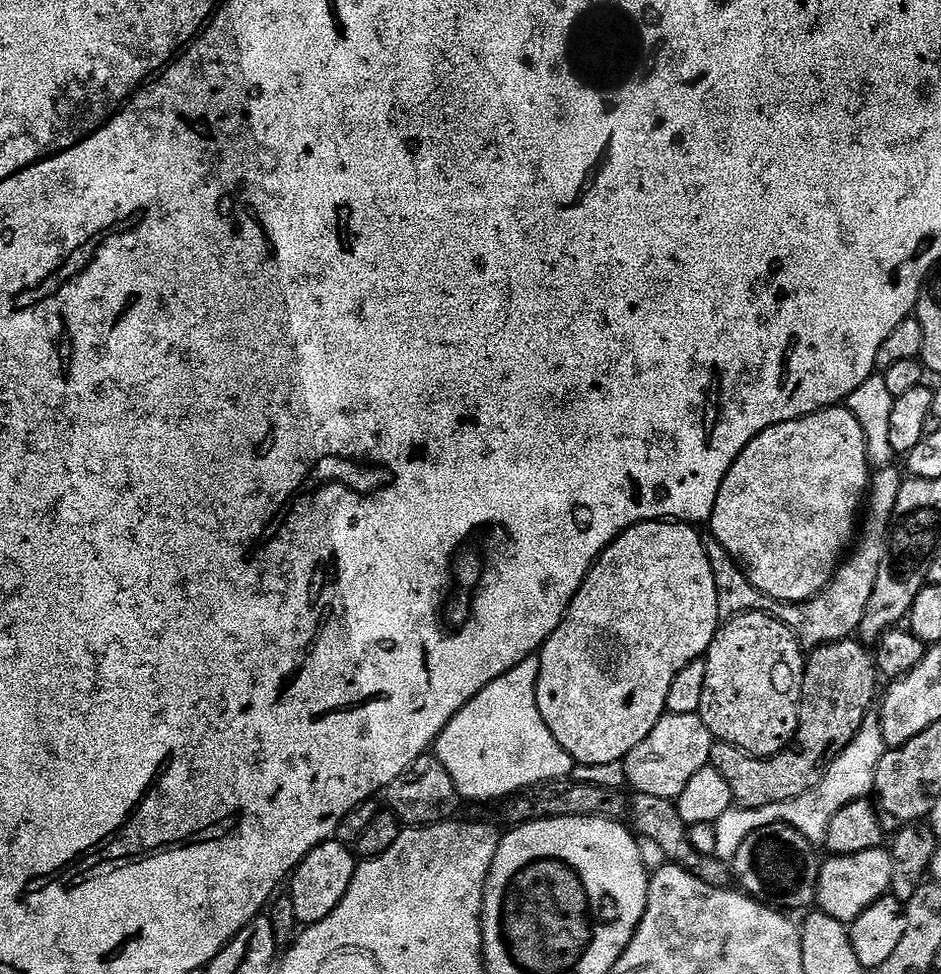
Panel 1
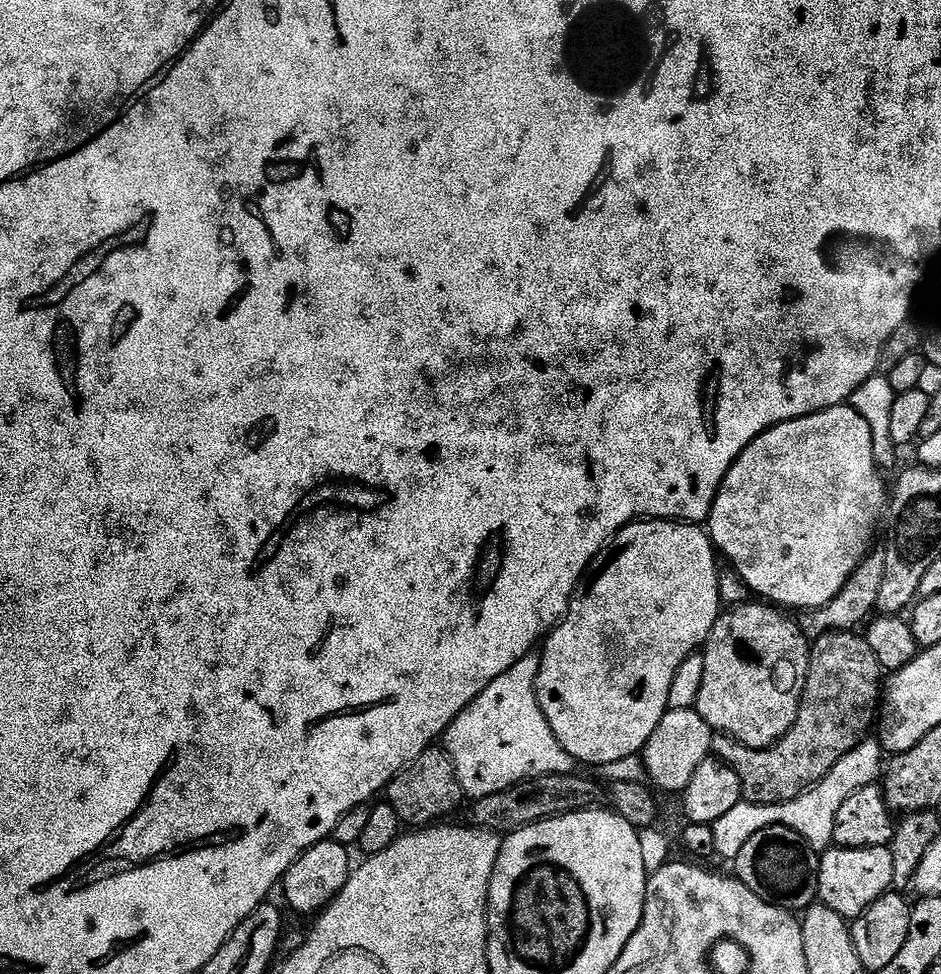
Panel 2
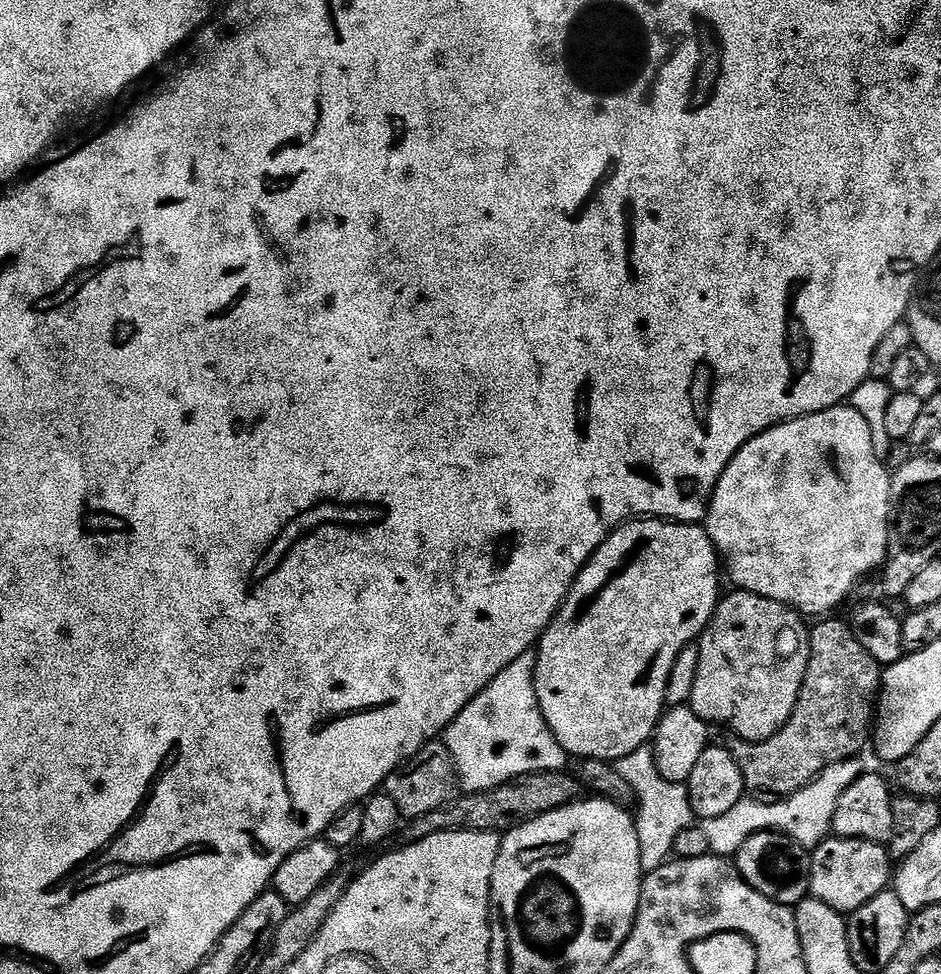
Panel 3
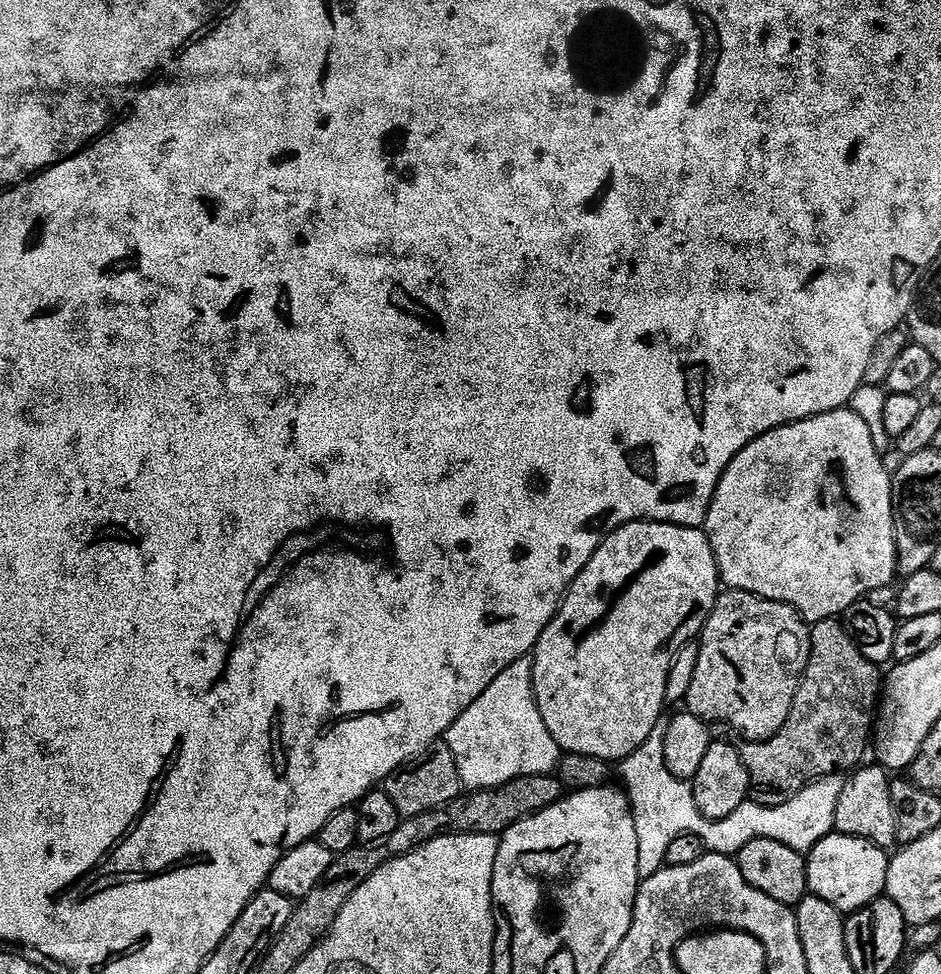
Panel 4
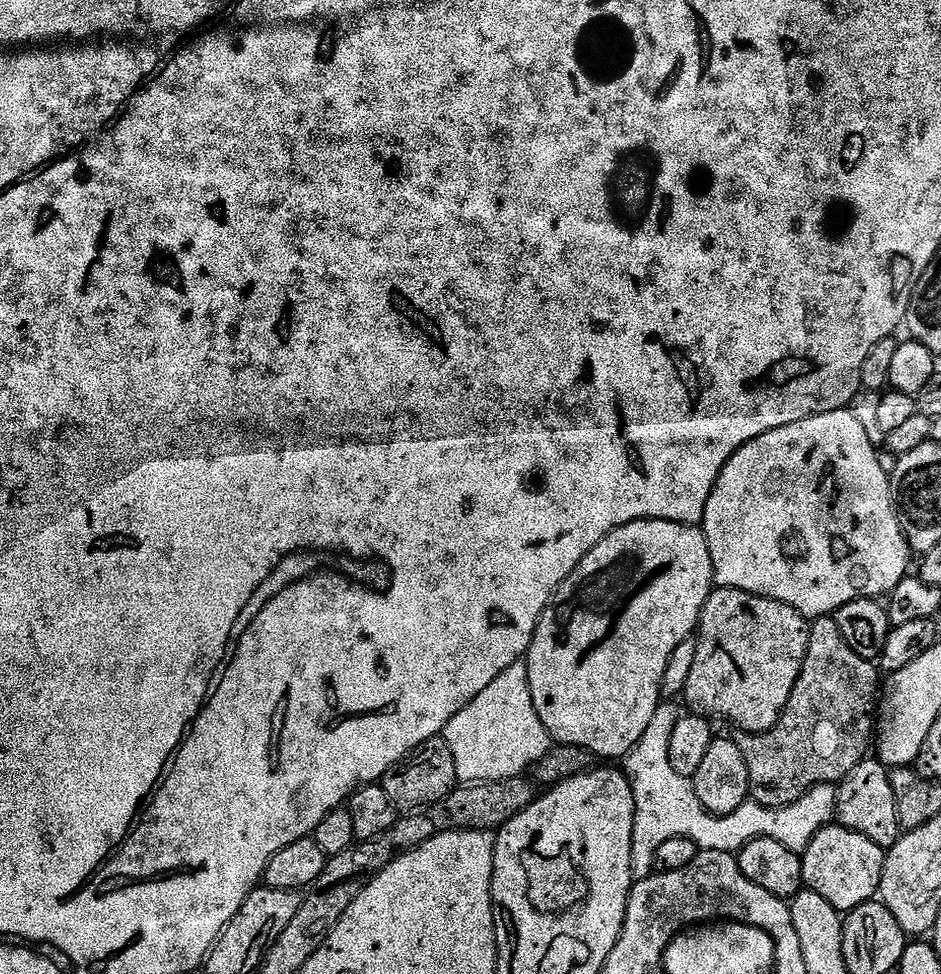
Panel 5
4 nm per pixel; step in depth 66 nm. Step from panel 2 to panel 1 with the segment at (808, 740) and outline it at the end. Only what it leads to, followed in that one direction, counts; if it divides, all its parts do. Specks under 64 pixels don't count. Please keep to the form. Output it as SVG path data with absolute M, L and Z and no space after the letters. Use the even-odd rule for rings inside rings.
M859 639L839 640L811 649L804 665L804 692L800 696L800 728L796 731L795 746L785 748L776 756L762 757L743 752L736 744L713 743L710 750L711 767L716 768L726 778L726 782L730 782L733 801L741 808L765 808L798 798L818 786L818 782L822 782L828 772L828 767L840 757L846 746L850 746L862 722L873 711L878 700L876 680L878 681L878 669L873 653Z

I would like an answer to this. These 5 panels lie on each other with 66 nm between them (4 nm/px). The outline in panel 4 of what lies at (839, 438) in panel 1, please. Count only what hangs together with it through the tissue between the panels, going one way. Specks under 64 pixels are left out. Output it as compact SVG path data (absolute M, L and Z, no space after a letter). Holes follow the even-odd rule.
M845 406L787 424L781 428L770 430L756 440L752 440L742 451L733 458L730 466L722 474L708 511L708 519L702 528L708 534L708 541L714 550L716 569L720 572L720 579L729 589L737 592L749 592L774 602L789 604L795 608L809 625L817 624L823 620L834 620L843 617L846 609L860 603L861 600L871 597L871 592L884 588L892 579L897 579L898 546L896 545L896 519L892 509L892 482L893 473L888 472L884 465L885 457L874 446L874 438L870 438L870 430L858 414L854 414L851 407Z

